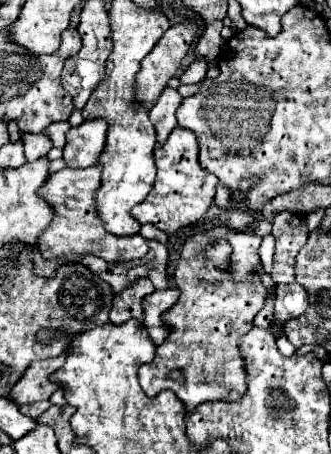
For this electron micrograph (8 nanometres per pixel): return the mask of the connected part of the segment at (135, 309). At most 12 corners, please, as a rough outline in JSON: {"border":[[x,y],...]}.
{"border":[[138,279],[116,293],[110,323],[142,321],[142,299],[154,291],[148,279]]}

